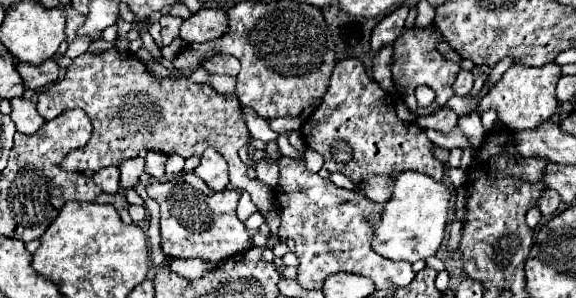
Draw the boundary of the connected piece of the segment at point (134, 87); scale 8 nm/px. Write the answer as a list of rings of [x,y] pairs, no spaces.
[[[113,48],[113,50],[99,54],[99,56],[81,54],[67,68],[65,78],[59,84],[55,84],[51,90],[39,92],[37,110],[45,120],[55,118],[57,114],[61,114],[61,110],[69,110],[69,108],[81,108],[87,112],[87,116],[93,124],[93,134],[91,134],[91,140],[85,148],[73,150],[71,154],[65,156],[65,160],[61,162],[63,170],[85,172],[89,168],[89,170],[97,172],[105,166],[119,166],[121,162],[135,158],[141,150],[159,150],[165,154],[175,152],[183,158],[189,158],[189,156],[201,156],[207,148],[215,148],[217,152],[223,154],[223,158],[229,164],[231,186],[239,188],[239,190],[247,190],[251,194],[253,204],[259,208],[259,212],[265,218],[269,218],[273,188],[261,180],[249,178],[245,162],[237,156],[239,148],[245,146],[251,136],[249,136],[249,130],[241,118],[241,104],[237,102],[235,96],[221,96],[209,84],[193,84],[187,80],[171,82],[169,78],[155,78],[147,72],[145,64],[139,58]]]

